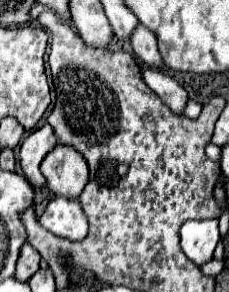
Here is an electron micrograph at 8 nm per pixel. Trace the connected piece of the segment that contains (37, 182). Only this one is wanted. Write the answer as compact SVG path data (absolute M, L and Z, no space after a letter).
M46 123L44 127L40 127L38 131L30 133L24 143L20 145L20 167L22 167L22 173L24 177L28 179L28 183L40 191L44 187L44 177L40 173L40 163L42 159L46 157L46 153L56 145L56 137L54 137L54 131L50 129L50 125Z

